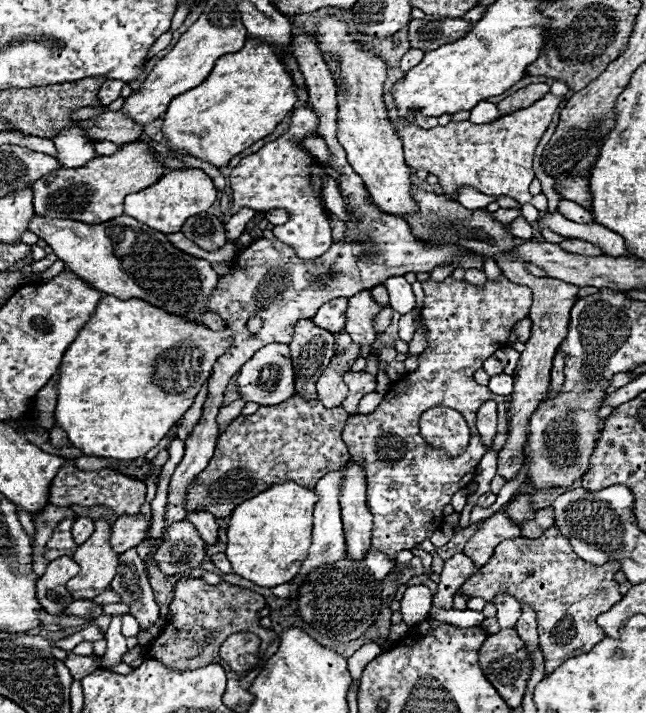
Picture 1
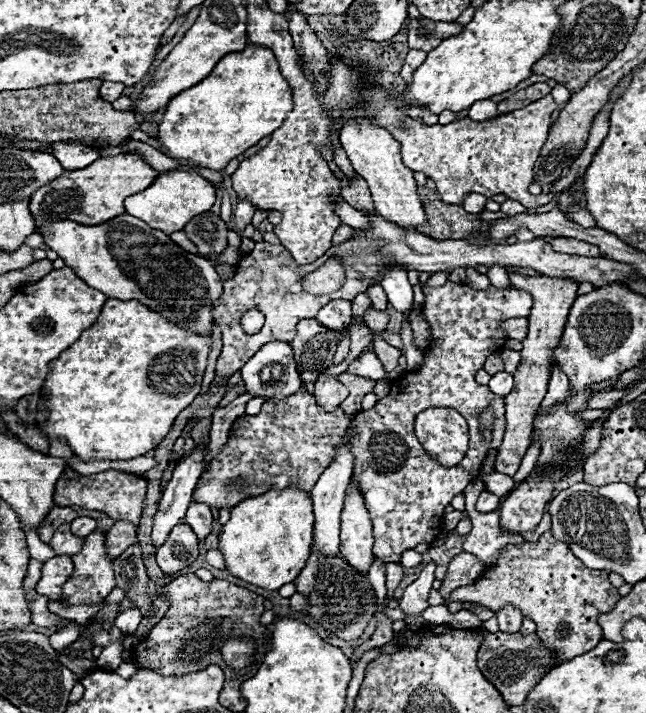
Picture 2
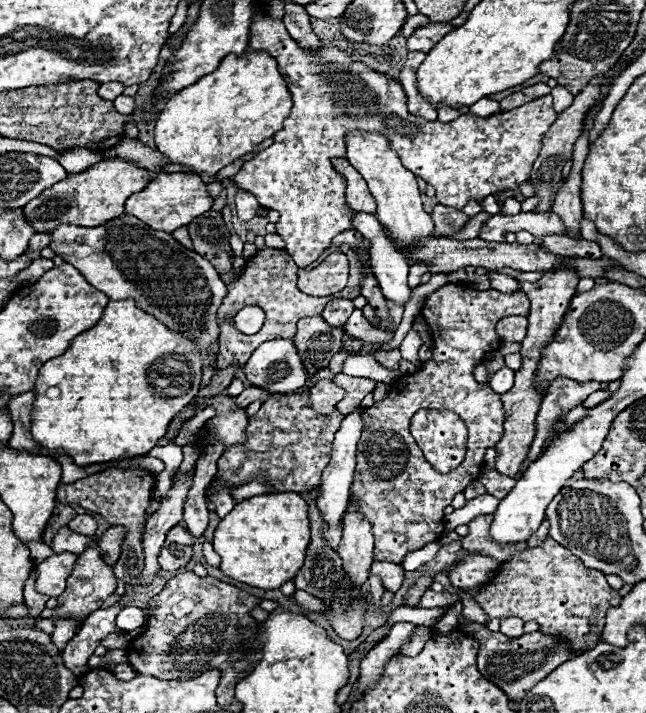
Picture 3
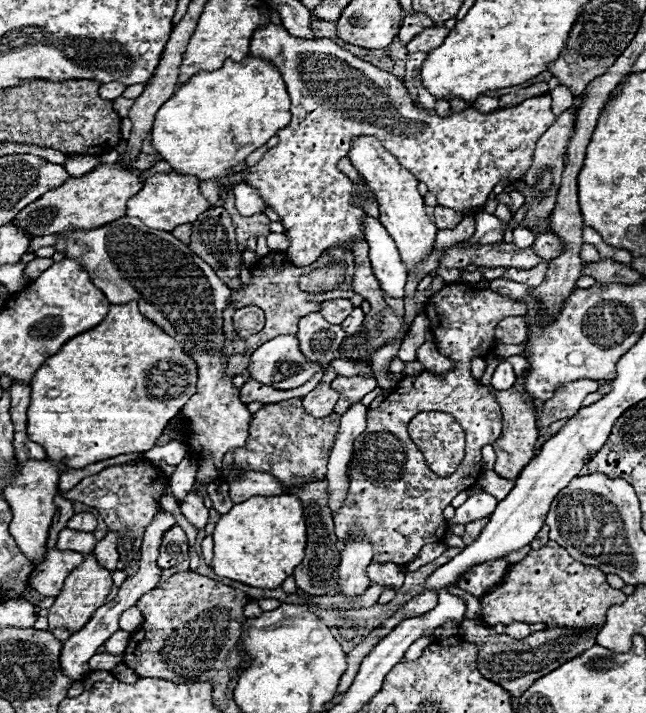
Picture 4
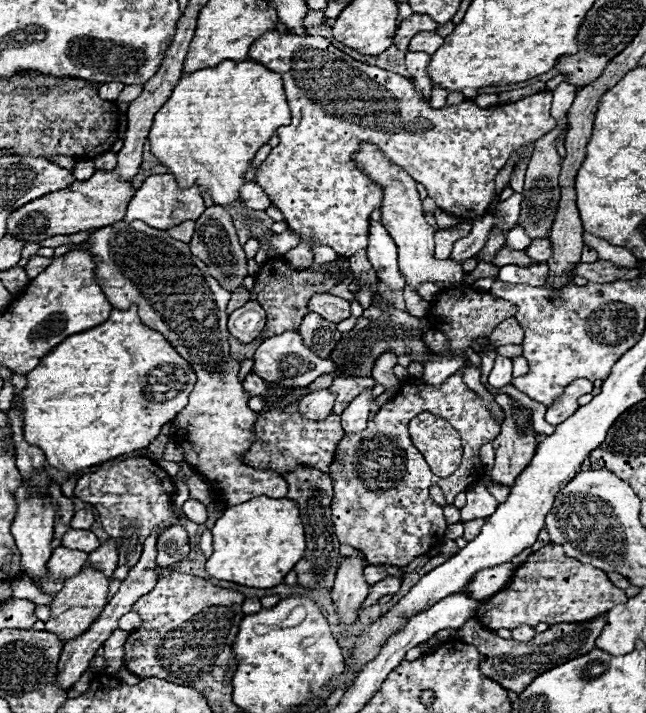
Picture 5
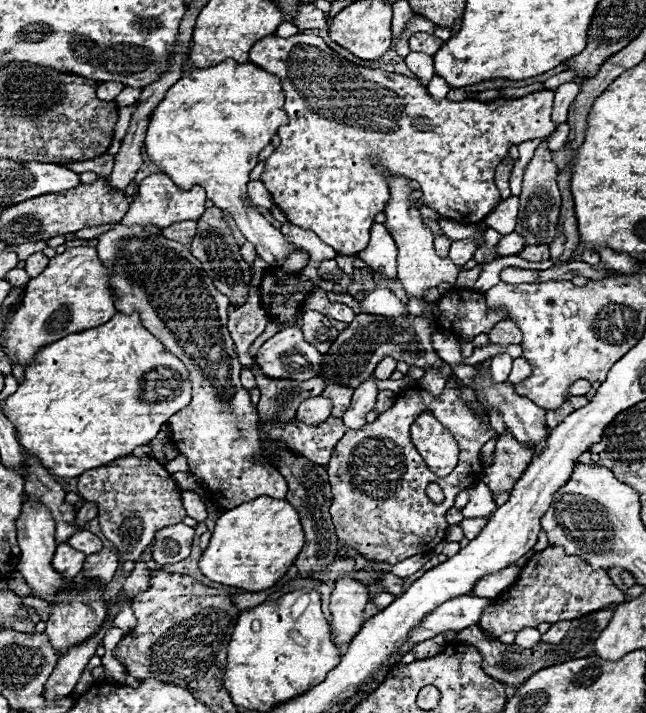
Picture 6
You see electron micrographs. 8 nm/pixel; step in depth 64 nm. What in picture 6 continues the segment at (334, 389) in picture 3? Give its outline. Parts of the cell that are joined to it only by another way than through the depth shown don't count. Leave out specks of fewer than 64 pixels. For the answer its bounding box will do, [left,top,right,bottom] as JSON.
[296,396,332,424]

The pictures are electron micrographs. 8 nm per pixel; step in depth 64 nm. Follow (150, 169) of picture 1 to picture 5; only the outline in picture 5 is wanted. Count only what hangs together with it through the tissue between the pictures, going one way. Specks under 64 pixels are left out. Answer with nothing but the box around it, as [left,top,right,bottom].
[6,172,134,242]

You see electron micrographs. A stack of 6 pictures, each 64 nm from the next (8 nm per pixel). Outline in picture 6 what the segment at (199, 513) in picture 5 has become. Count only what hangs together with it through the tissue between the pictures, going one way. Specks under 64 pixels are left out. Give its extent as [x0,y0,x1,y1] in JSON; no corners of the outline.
[182,490,206,522]

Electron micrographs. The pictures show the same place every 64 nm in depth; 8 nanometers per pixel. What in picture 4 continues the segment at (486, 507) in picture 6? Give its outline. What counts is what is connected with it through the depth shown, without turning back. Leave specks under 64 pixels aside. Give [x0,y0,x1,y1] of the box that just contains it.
[448,490,498,524]

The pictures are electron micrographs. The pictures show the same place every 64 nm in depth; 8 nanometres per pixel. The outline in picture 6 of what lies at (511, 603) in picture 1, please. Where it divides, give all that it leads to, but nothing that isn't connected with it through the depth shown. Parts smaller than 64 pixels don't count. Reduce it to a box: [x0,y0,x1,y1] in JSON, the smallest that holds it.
[516,628,542,648]

